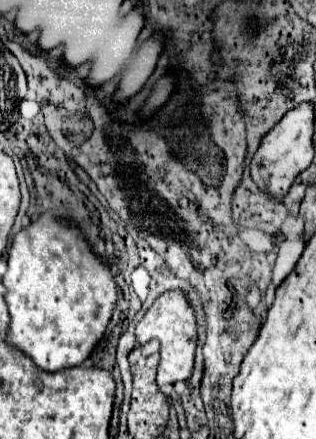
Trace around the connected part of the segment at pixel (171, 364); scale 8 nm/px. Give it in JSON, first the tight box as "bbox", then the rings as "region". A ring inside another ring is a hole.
{"bbox":[135,290,197,386],"region":[[[179,290],[165,292],[151,304],[151,308],[139,320],[139,324],[135,328],[135,336],[137,336],[139,344],[147,344],[149,340],[159,340],[159,344],[161,344],[161,362],[157,368],[157,386],[173,384],[177,380],[187,380],[191,376],[195,346],[197,346],[195,314]]]}

